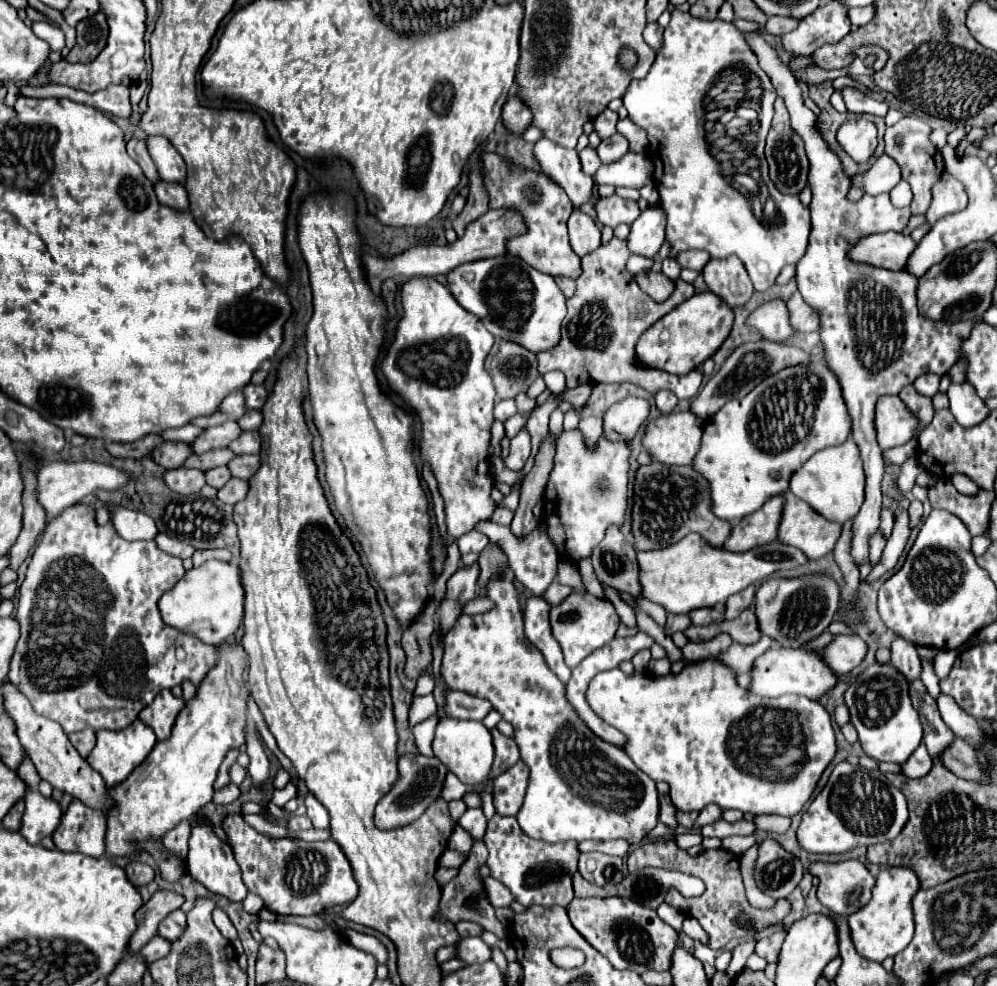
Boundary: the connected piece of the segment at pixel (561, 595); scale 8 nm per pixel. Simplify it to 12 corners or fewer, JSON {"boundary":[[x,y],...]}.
{"boundary":[[553,582],[541,598],[549,606],[561,604],[571,594],[569,586]]}

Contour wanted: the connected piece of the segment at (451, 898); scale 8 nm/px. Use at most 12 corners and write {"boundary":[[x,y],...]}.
{"boundary":[[473,840],[467,862],[443,886],[435,916],[475,922],[507,938],[507,926],[483,892],[483,840]]}

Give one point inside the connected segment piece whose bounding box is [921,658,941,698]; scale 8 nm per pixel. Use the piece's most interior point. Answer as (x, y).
(929, 679)

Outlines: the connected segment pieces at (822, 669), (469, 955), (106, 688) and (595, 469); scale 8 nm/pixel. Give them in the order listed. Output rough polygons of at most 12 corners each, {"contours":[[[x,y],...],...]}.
{"contours":[[[773,646],[751,692],[819,700],[839,676],[815,650]],[[461,938],[457,958],[481,964],[491,958],[481,938]],[[95,510],[51,518],[9,680],[65,734],[195,686],[213,646],[163,622],[185,576]],[[557,440],[543,504],[579,560],[629,508],[629,444]]]}

